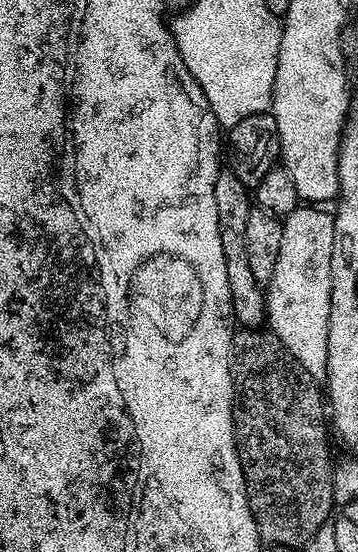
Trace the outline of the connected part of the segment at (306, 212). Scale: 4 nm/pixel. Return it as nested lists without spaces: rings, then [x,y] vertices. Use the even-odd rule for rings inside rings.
[[[301,204],[294,212],[283,215],[282,245],[278,247],[278,264],[274,264],[274,276],[266,284],[266,322],[270,332],[290,351],[295,360],[312,378],[327,377],[330,328],[330,260],[334,248],[334,217],[327,209],[316,204]]]

